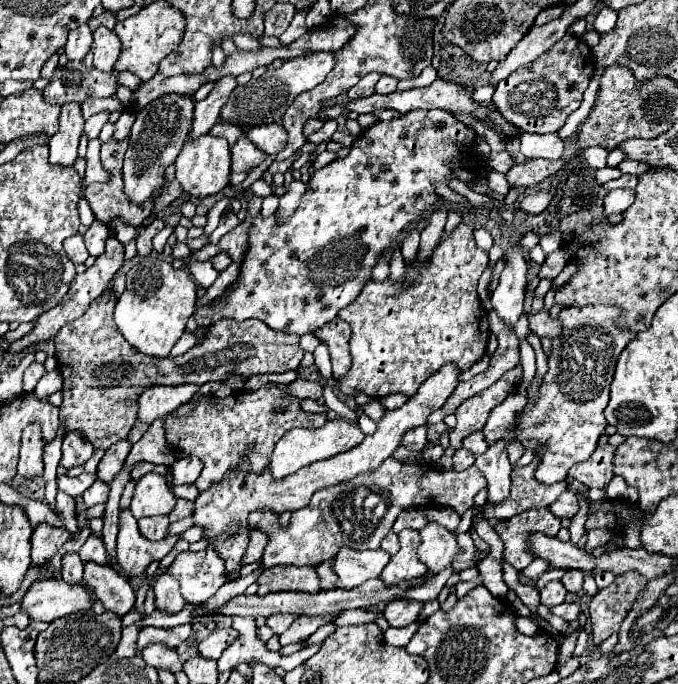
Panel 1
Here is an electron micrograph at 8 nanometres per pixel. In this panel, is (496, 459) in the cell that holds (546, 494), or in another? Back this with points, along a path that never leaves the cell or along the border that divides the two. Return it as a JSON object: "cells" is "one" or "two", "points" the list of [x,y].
{"cells":"two","points":[[488,502],[491,502],[493,504],[500,504],[508,498],[508,495],[510,495],[510,491],[512,490],[511,474],[515,467]]}

